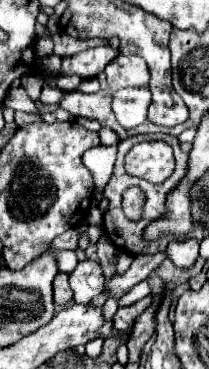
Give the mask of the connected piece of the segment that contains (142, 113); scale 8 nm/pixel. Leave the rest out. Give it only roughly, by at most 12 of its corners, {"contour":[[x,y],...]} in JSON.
{"contour":[[124,88],[112,110],[124,128],[146,122],[148,88]]}

